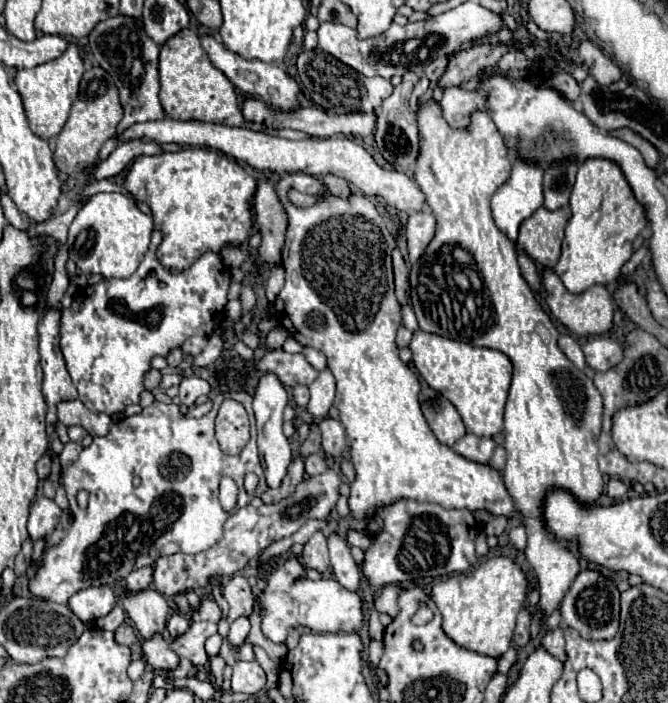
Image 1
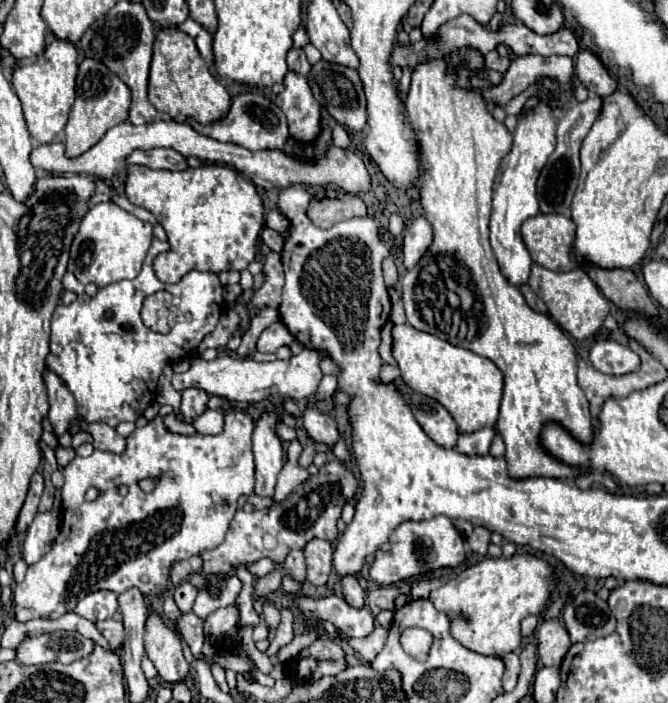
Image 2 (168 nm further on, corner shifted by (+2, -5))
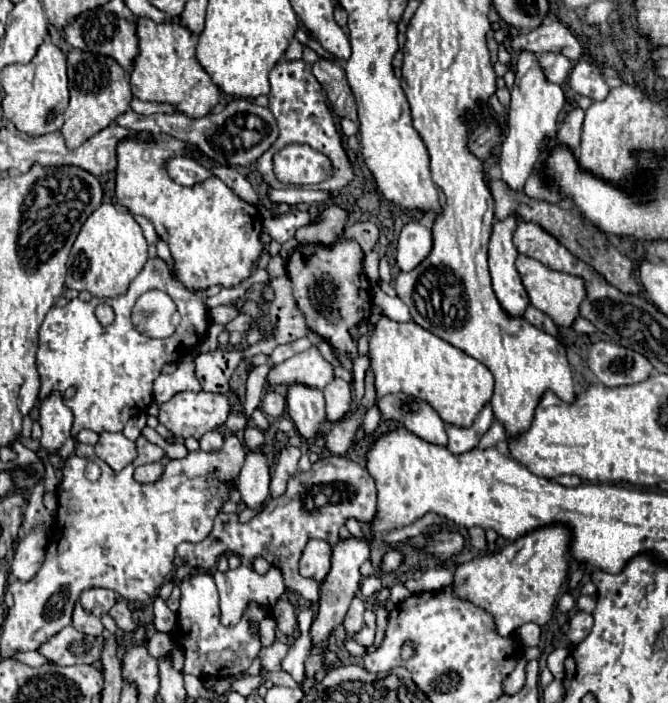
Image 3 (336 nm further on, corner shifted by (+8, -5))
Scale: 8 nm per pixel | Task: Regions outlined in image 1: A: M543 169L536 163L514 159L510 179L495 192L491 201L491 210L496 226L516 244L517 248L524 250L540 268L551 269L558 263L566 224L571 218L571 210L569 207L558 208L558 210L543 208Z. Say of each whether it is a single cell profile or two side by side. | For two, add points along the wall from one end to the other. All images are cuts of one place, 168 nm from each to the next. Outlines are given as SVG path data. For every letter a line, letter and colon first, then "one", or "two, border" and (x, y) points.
A: two, border (542, 207), (538, 207), (518, 226), (516, 243)

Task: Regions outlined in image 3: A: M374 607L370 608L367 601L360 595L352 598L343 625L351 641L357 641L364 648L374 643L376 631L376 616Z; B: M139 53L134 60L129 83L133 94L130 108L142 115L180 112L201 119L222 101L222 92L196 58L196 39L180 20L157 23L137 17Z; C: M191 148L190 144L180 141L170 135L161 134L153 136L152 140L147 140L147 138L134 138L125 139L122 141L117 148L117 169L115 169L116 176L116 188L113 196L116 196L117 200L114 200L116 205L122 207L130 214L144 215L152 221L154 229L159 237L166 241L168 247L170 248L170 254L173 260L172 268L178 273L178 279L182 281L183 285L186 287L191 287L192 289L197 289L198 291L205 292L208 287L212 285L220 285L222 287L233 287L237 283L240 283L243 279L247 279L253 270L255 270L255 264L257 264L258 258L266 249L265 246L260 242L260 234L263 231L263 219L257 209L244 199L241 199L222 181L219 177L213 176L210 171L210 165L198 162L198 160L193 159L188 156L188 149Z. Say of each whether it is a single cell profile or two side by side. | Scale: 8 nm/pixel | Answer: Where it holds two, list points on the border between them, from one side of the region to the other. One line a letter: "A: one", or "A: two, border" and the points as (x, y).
A: two, border (366, 604), (362, 615), (363, 623), (351, 638)
B: two, border (133, 98), (137, 97), (144, 101), (167, 103), (175, 111)
C: two, border (187, 155), (176, 154), (164, 162), (167, 174), (175, 182), (189, 186), (213, 176)

